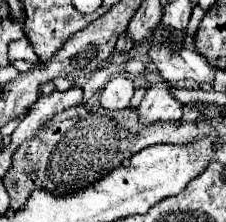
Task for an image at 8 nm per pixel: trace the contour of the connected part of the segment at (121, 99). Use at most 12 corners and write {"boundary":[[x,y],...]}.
{"boundary":[[112,77],[100,95],[100,107],[126,109],[134,81]]}

